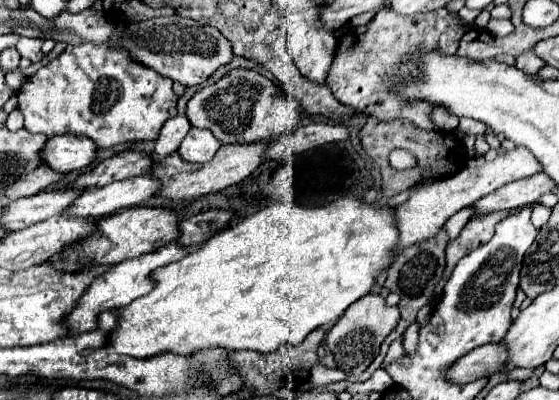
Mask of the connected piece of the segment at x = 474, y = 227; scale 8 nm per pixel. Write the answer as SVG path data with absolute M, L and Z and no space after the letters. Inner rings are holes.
M515 208L515 210L499 210L499 212L493 212L493 214L473 216L473 218L463 226L461 234L459 234L455 240L451 240L449 246L447 246L447 268L445 268L445 274L443 274L441 282L439 282L437 288L435 288L437 296L441 296L443 286L445 286L445 282L449 280L455 264L457 264L463 256L467 256L471 250L487 244L487 242L491 240L491 236L493 236L495 224L497 224L499 220L515 214L515 212L519 212L519 210L517 210L517 208Z

